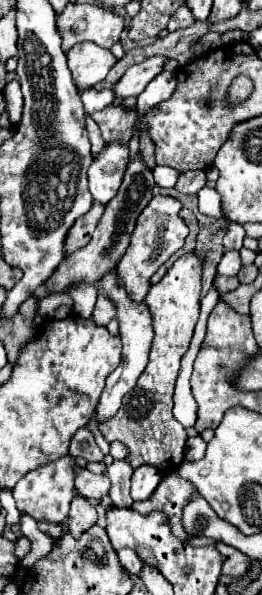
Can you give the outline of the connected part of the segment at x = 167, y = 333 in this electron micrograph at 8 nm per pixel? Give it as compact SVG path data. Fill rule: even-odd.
M197 253L183 255L181 259L177 259L173 263L173 267L167 271L167 275L157 285L151 285L151 289L149 289L149 293L145 297L145 305L149 307L149 313L151 313L151 319L153 319L153 343L151 343L151 353L149 353L149 365L141 373L135 389L131 389L131 393L127 393L123 397L123 405L117 411L115 419L111 419L103 427L99 427L99 431L103 433L103 437L109 443L111 441L121 441L123 445L129 447L127 461L131 463L133 469L143 465L143 463L147 463L147 465L153 465L159 471L167 473L167 471L177 471L181 461L183 461L183 451L185 451L187 435L185 435L183 425L173 417L171 409L173 409L173 389L175 389L175 381L177 381L177 375L179 375L181 357L189 349L189 341L193 337L193 329L195 329L195 323L199 319L201 265L203 265L203 259L197 257Z

